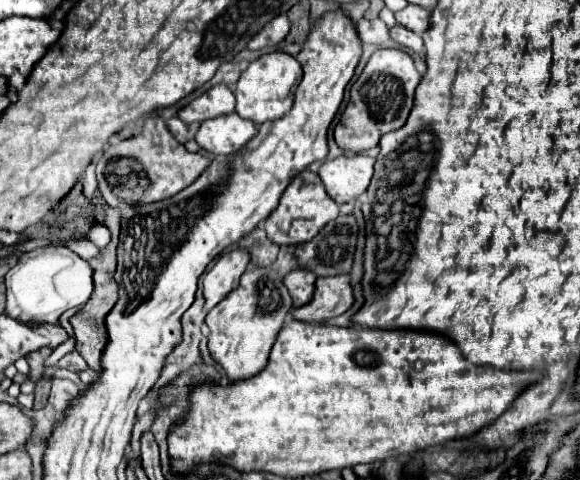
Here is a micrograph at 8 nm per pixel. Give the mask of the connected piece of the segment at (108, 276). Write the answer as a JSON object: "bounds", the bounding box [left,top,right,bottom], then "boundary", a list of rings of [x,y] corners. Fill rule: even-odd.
{"bounds":[71,206,121,374],"boundary":[[[105,206],[105,216],[103,216],[103,224],[111,230],[111,242],[101,248],[101,252],[89,260],[91,268],[93,268],[93,280],[95,280],[95,290],[91,294],[91,298],[85,302],[85,306],[81,306],[73,316],[71,316],[71,326],[75,330],[75,348],[77,352],[85,358],[85,362],[99,374],[101,366],[101,354],[103,354],[103,346],[107,342],[107,330],[105,330],[105,316],[109,314],[109,310],[115,306],[117,302],[117,282],[113,280],[115,268],[117,268],[117,238],[119,238],[119,226],[121,226],[121,216],[119,210]]]}

